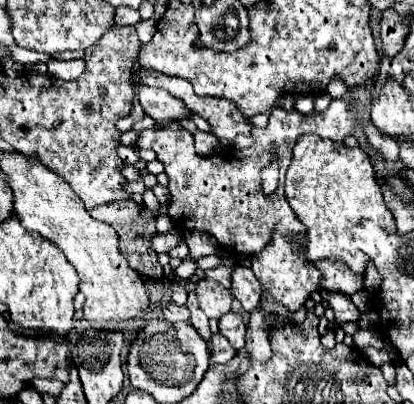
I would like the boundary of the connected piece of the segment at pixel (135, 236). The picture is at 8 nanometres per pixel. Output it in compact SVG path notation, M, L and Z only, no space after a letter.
M117 201L113 205L99 205L95 209L89 211L89 215L97 221L103 221L107 225L111 225L117 235L119 235L119 247L121 247L121 253L125 255L125 259L129 261L129 265L137 271L137 273L143 273L143 275L149 275L153 279L159 279L163 277L163 267L159 265L157 261L157 253L149 247L149 241L147 241L147 233L155 235L155 215L141 203L135 203L135 201Z

